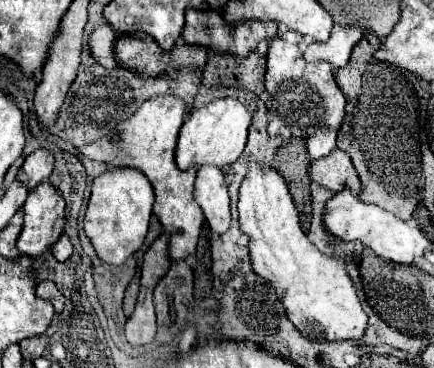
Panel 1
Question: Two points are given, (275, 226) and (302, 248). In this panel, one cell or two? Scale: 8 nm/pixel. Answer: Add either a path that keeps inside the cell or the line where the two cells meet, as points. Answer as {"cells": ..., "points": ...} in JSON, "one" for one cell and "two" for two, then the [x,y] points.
{"cells":"one","points":[[284,242]]}

